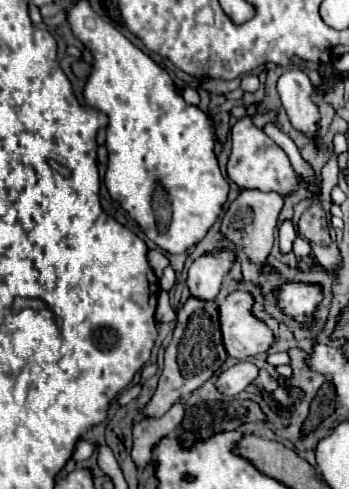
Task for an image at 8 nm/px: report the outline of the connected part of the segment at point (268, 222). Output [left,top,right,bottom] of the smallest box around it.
[221,191,283,265]

